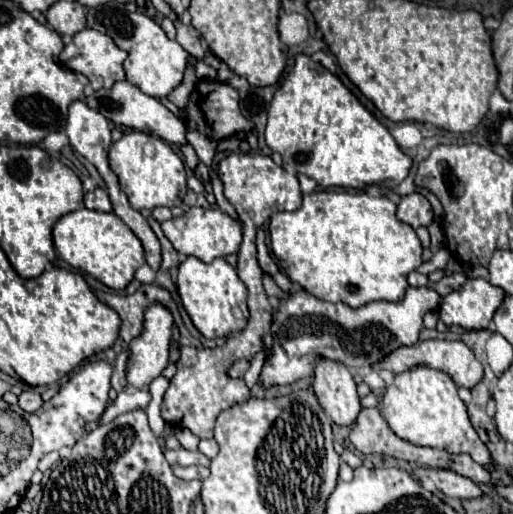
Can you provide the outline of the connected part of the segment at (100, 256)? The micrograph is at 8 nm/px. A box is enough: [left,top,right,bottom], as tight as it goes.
[52,207,144,289]

